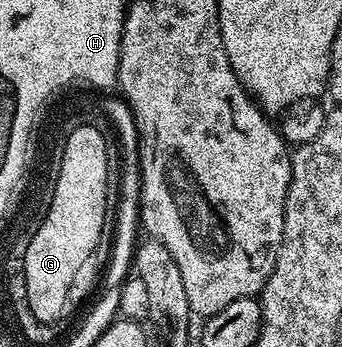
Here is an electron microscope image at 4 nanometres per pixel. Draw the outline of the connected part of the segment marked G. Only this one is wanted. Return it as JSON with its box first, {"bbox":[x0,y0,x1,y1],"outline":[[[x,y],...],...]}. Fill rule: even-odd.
{"bbox":[29,123,107,318],"outline":[[[89,123],[76,129],[67,130],[62,141],[62,150],[66,155],[66,167],[60,173],[60,189],[52,205],[52,214],[46,217],[44,229],[38,231],[36,241],[29,248],[29,298],[30,305],[37,308],[38,315],[47,318],[59,316],[60,309],[66,307],[66,299],[72,296],[72,290],[78,278],[85,272],[86,266],[93,260],[100,223],[105,220],[107,201],[107,155],[106,141],[94,124]]]}

